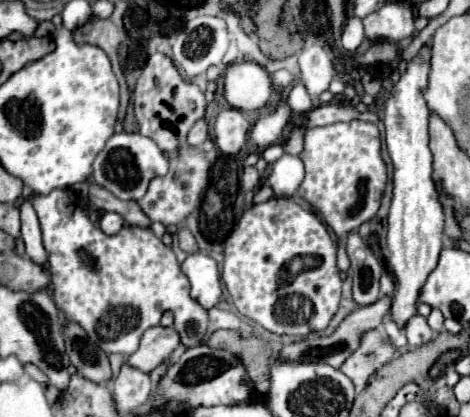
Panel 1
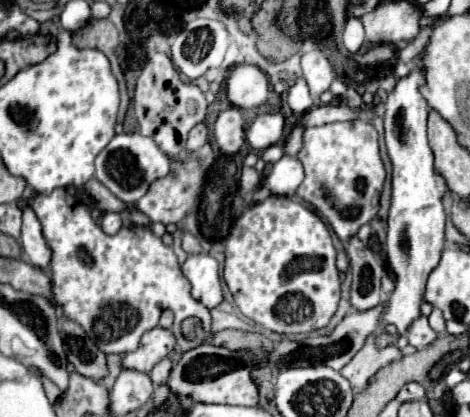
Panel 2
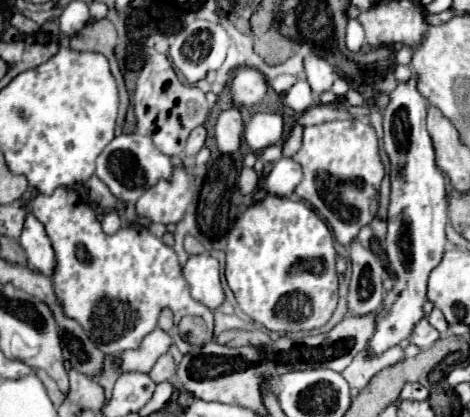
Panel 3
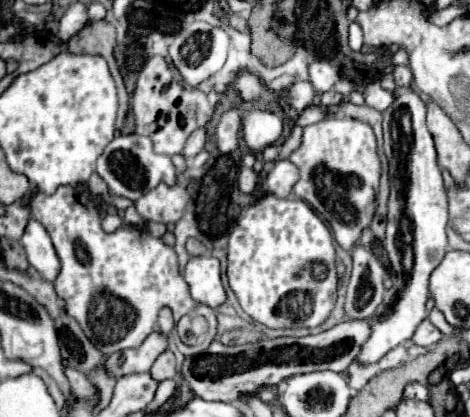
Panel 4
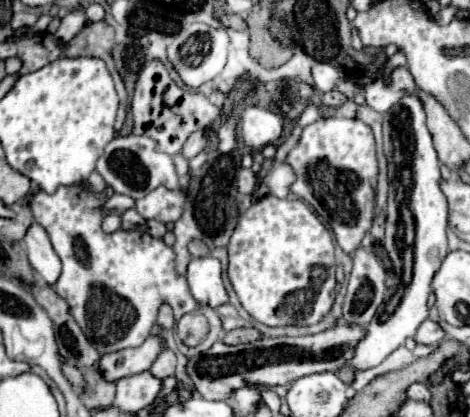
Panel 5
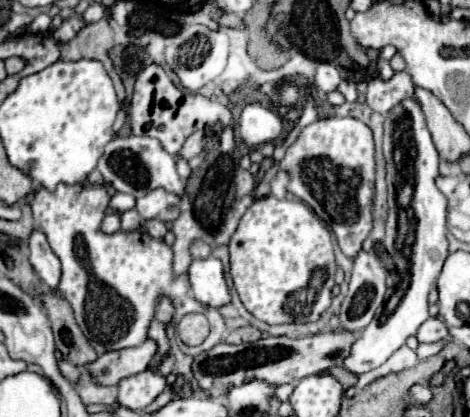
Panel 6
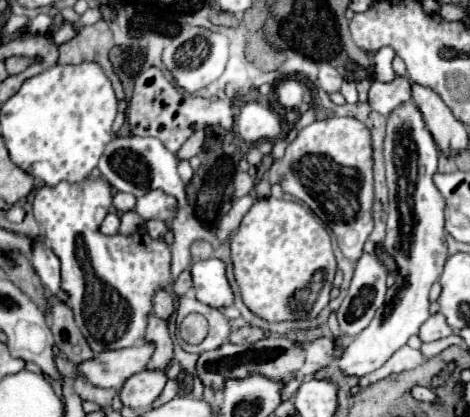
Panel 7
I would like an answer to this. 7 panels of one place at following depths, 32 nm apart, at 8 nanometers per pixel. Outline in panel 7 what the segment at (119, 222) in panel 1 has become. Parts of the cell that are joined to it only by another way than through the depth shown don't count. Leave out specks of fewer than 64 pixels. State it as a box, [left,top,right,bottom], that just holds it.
[100,212,120,234]

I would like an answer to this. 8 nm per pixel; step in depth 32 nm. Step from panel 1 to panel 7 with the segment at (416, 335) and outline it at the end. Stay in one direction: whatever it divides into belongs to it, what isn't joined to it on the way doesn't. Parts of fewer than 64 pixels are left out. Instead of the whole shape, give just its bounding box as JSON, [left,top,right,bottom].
[418,312,452,342]

